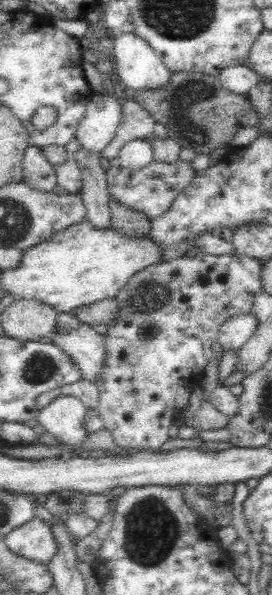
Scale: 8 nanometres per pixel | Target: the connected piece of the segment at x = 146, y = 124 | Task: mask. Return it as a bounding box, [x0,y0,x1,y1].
[100,100,153,159]

